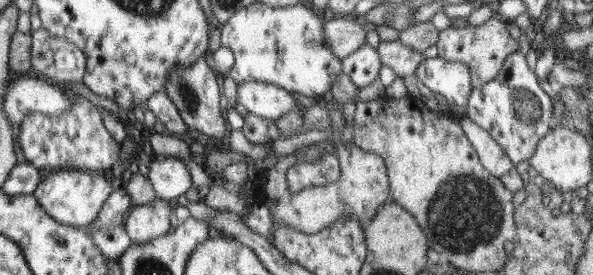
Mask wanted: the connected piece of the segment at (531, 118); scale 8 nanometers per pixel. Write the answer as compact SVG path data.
M522 52L510 53L498 74L495 80L479 89L472 89L465 115L487 130L510 161L516 165L532 157L538 141L550 130L553 101L540 87L540 80L526 63L526 55Z

